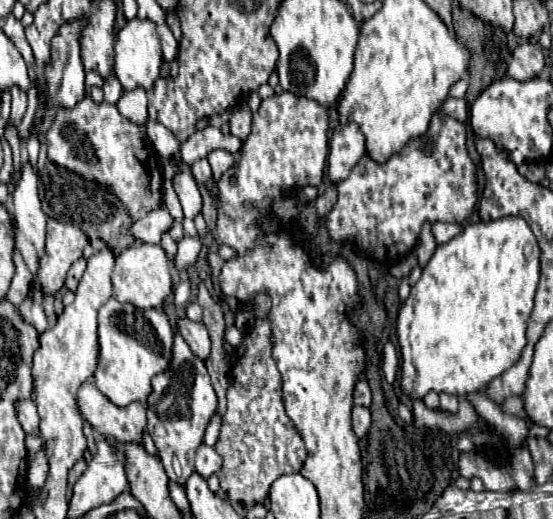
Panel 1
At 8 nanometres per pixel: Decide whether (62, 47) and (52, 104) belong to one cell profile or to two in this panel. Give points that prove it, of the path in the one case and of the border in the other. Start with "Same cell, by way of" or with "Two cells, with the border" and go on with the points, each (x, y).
Same cell, by way of (57, 76)

